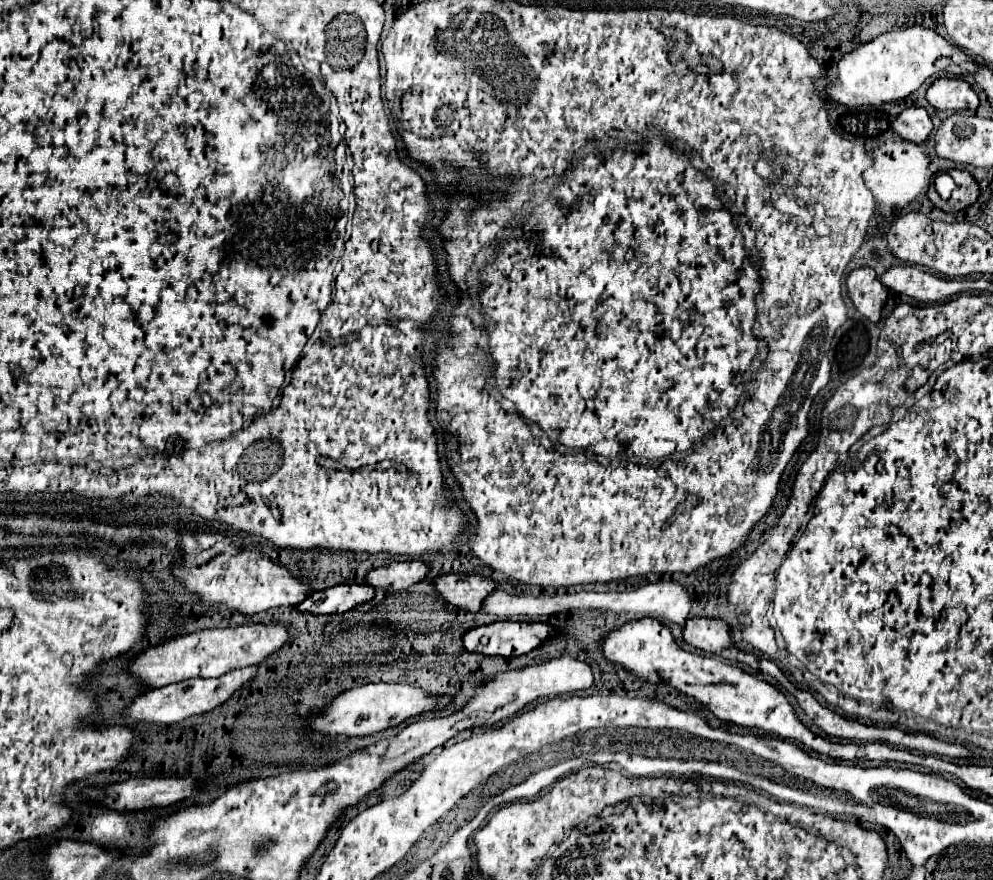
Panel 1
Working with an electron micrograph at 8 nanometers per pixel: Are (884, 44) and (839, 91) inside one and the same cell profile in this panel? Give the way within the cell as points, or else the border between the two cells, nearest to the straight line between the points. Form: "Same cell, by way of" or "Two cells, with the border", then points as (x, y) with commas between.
Same cell, by way of (873, 48), (866, 56)

